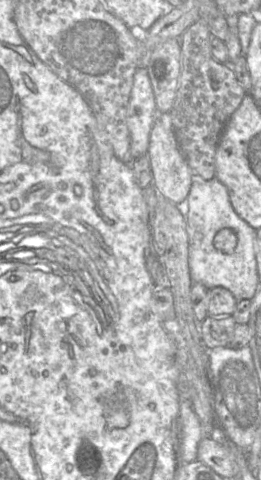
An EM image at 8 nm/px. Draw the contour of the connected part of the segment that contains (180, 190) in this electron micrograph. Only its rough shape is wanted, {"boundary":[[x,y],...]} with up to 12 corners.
{"boundary":[[170,112],[157,114],[148,155],[153,186],[175,205],[194,177]]}

